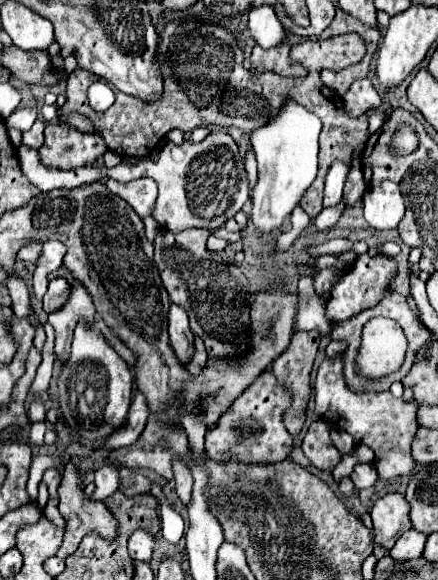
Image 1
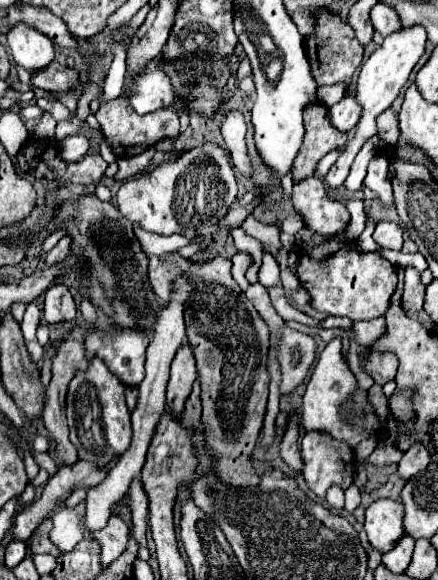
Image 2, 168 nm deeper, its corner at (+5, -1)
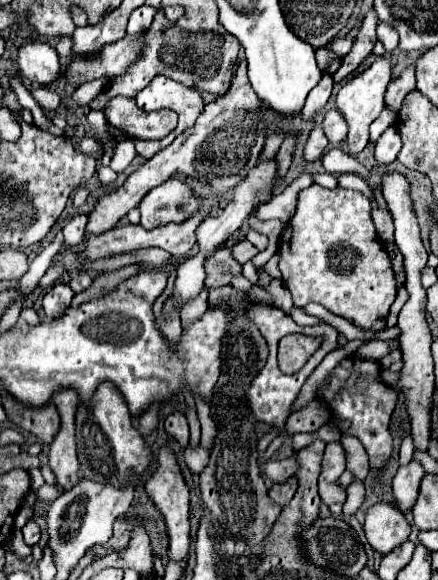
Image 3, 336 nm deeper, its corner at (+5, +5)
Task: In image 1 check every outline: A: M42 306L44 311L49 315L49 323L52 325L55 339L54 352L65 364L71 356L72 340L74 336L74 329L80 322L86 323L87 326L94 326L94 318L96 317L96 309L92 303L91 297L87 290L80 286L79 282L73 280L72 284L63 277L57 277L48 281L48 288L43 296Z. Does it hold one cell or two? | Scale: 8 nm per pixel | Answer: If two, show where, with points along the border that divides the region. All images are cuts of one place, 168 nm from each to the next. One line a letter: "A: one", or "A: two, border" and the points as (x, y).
A: two, border (71, 284), (69, 297), (65, 304), (60, 309), (49, 314)

